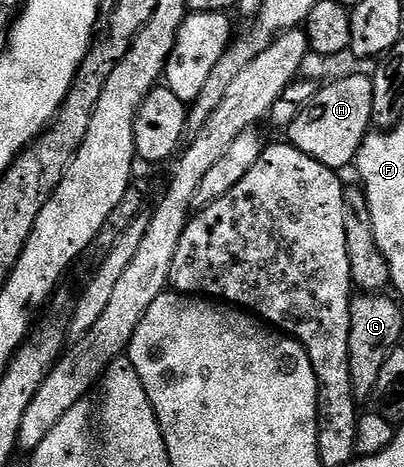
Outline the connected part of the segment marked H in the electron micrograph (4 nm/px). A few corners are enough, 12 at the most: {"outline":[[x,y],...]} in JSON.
{"outline":[[365,75],[325,82],[286,128],[287,142],[351,168],[372,127]]}

